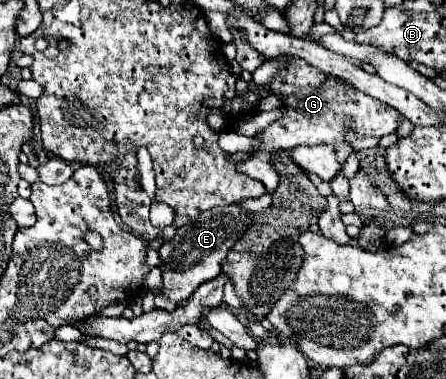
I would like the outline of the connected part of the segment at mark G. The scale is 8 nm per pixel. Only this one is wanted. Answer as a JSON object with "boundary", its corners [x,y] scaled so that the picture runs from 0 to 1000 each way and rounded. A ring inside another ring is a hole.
{"boundary":[[[655,150],[641,166],[641,182],[632,193],[619,193],[610,214],[592,230],[596,240],[628,256],[632,282],[641,282],[641,298],[623,319],[601,330],[592,346],[570,356],[570,367],[578,372],[565,393],[570,404],[655,393],[664,383],[735,377],[753,393],[758,430],[771,435],[780,409],[789,404],[789,383],[776,372],[776,351],[798,351],[803,361],[861,361],[883,351],[892,335],[897,303],[874,277],[834,261],[794,230],[776,230],[771,214],[717,193],[668,150]],[[776,314],[789,319],[789,335],[780,335]]]}

